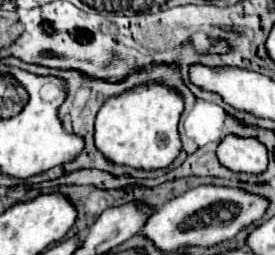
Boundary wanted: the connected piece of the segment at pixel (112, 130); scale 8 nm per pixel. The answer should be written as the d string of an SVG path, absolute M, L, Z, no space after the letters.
M165 83L135 85L133 89L107 99L103 103L103 107L99 109L97 119L95 119L95 145L113 163L133 165L133 167L139 167L139 169L163 169L163 167L169 167L171 161L181 151L181 139L179 139L177 125L179 125L183 109L185 109L183 95L175 87L169 87Z

